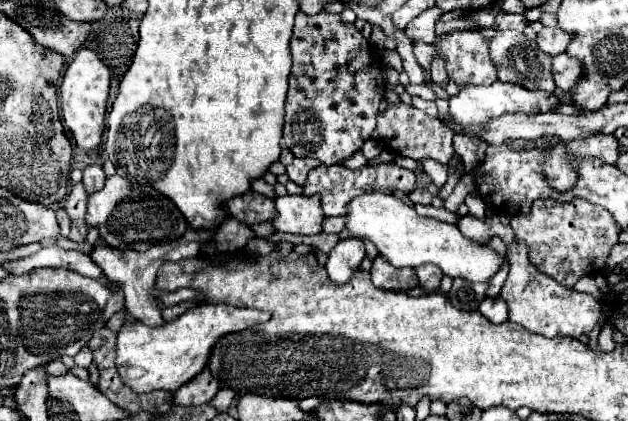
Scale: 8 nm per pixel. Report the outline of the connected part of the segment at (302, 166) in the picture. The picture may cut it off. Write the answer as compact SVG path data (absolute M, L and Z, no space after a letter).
M302 157L302 159L294 159L288 167L286 167L286 175L290 177L290 181L294 181L296 185L304 185L306 181L306 175L310 169L318 167L320 161L316 159L310 159L310 157Z

